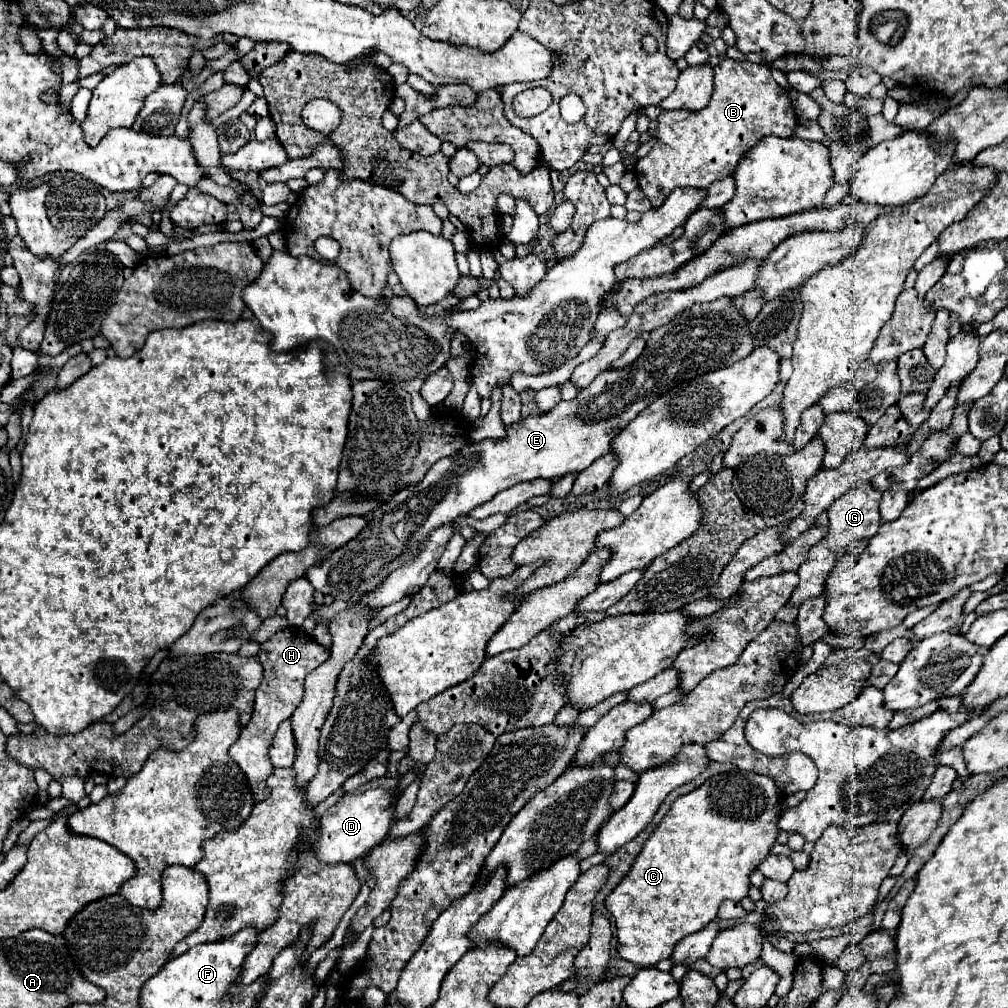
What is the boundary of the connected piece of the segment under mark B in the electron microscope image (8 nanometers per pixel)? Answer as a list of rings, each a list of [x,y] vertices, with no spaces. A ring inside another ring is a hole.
[[[726,55],[714,67],[714,93],[700,111],[662,111],[658,115],[658,141],[652,151],[636,161],[634,173],[652,207],[660,207],[676,187],[708,189],[714,181],[734,173],[740,159],[762,137],[792,137],[798,119],[790,95],[772,79],[768,65],[748,59],[734,61]]]

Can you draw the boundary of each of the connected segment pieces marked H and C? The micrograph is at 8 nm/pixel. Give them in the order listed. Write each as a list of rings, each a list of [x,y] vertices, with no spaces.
[[[288,627],[284,631],[278,631],[270,641],[262,643],[258,659],[264,667],[264,679],[260,687],[256,689],[256,701],[254,701],[254,711],[252,719],[248,725],[240,729],[238,741],[228,749],[228,755],[236,761],[236,765],[242,769],[246,775],[246,781],[250,785],[254,801],[262,801],[268,797],[268,787],[266,779],[272,775],[274,767],[268,757],[268,747],[270,741],[282,721],[286,721],[296,705],[302,701],[304,693],[304,677],[314,671],[320,663],[324,663],[330,657],[330,653],[320,647],[312,637],[308,637],[302,629]]]
[[[744,771],[720,773],[704,781],[698,789],[680,795],[646,839],[630,871],[604,901],[618,927],[620,957],[640,967],[652,967],[664,959],[670,959],[676,943],[708,925],[716,917],[724,899],[740,901],[748,895],[748,875],[770,853],[776,837],[778,791],[770,777]]]

